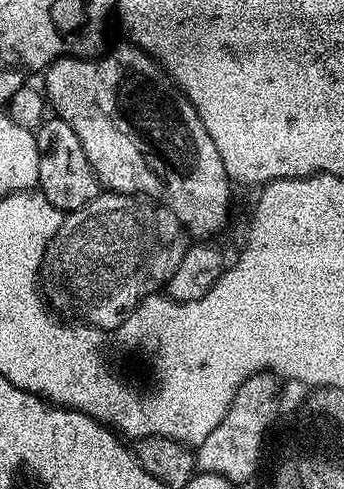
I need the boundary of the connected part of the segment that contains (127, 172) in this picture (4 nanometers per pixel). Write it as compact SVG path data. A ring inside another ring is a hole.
M124 44L95 58L66 56L50 62L44 71L43 93L56 117L71 124L98 183L115 194L135 194L165 206L194 239L209 240L229 222L229 173L219 160L215 140L203 128L197 109L177 89L172 78L150 54L138 46Z

